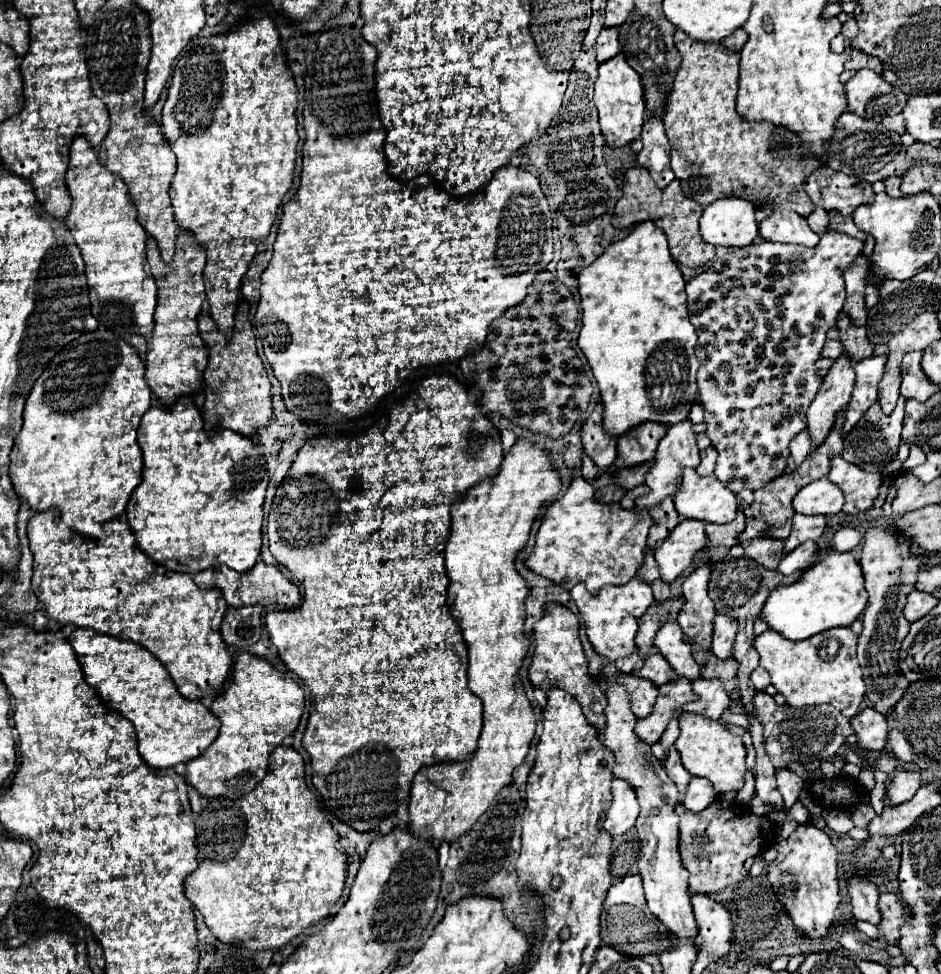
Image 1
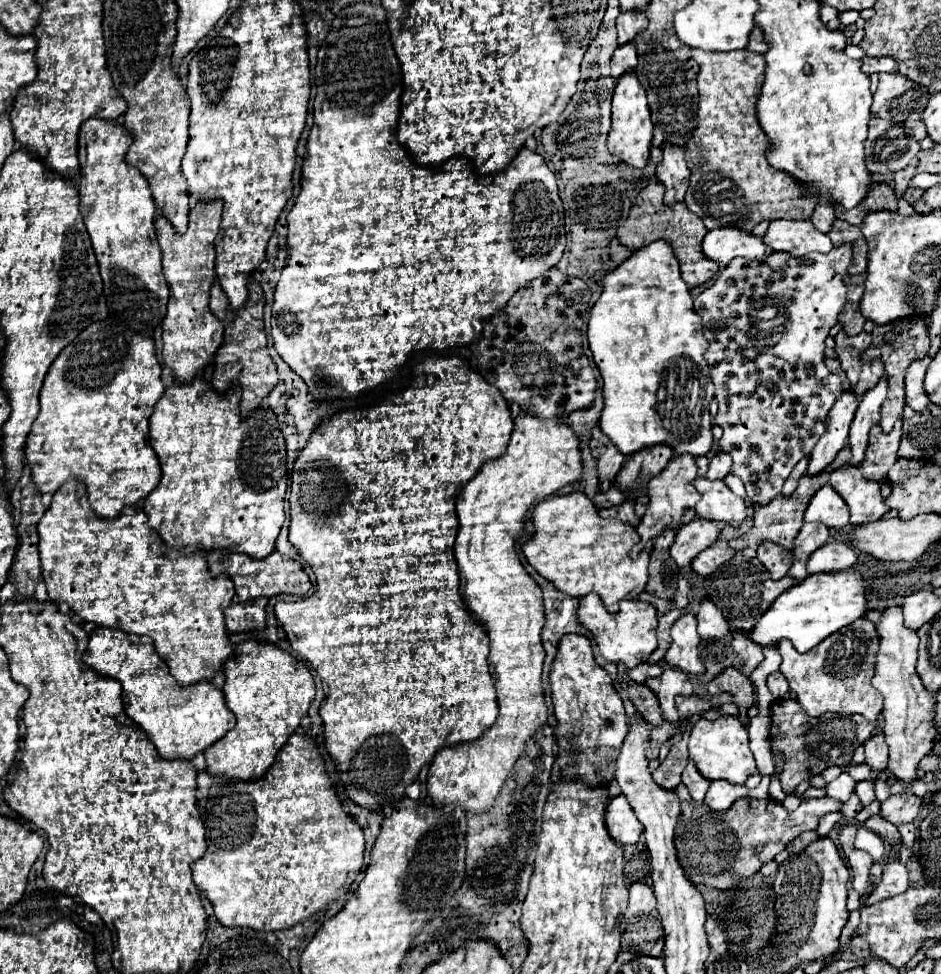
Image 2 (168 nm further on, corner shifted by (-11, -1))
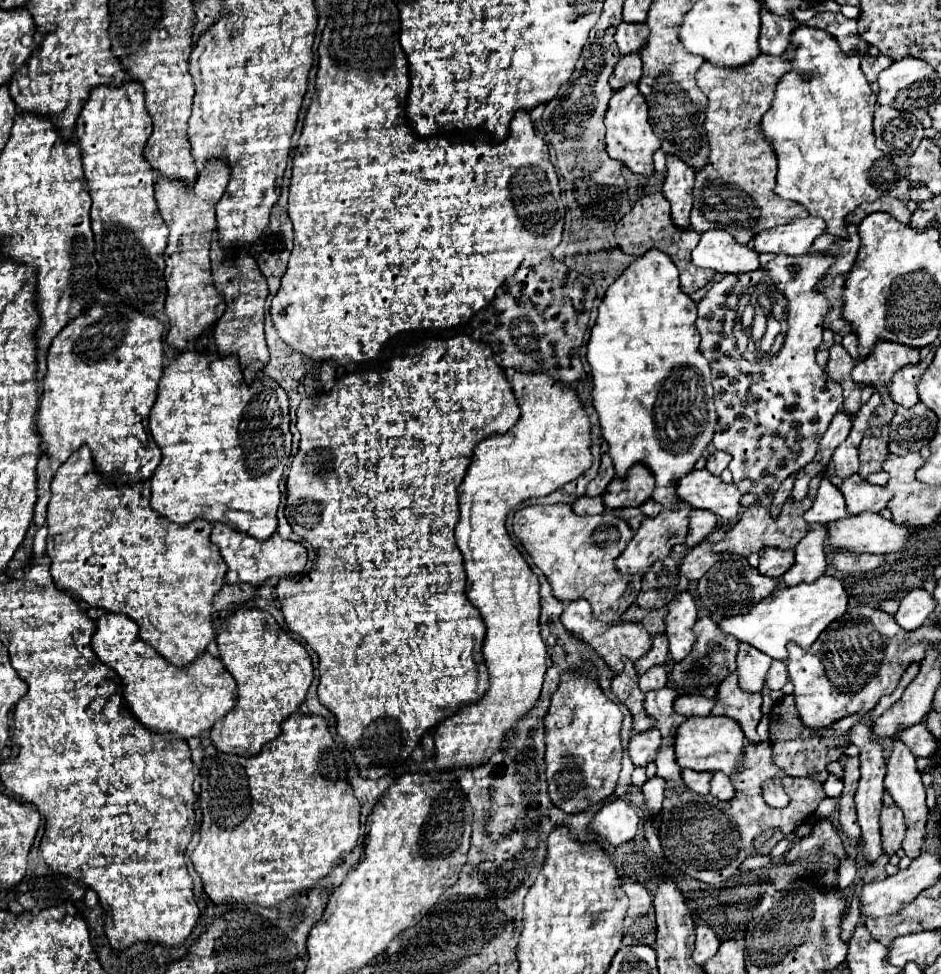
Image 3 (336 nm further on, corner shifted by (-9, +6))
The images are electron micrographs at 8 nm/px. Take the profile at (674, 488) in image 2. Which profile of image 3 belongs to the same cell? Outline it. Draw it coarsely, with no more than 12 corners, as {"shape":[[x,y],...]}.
{"shape":[[689,503],[641,523],[615,565],[645,573],[685,541]]}

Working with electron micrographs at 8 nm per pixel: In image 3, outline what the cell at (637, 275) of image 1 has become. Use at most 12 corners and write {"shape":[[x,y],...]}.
{"shape":[[659,249],[587,343],[617,477],[671,507],[715,433],[697,305]]}

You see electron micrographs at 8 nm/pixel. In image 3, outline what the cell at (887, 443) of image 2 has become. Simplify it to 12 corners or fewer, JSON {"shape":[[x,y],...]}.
{"shape":[[889,427],[859,445],[859,475],[881,471],[889,455]]}

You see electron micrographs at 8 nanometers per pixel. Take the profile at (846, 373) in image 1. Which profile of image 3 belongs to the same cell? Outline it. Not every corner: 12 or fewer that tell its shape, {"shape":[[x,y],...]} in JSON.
{"shape":[[837,411],[821,437],[817,455],[797,473],[793,499],[807,495],[809,481],[831,461],[851,431],[851,419]]}

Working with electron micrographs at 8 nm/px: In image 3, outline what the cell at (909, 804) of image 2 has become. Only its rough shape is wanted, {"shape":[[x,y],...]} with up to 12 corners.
{"shape":[[883,807],[883,851],[893,855],[905,837],[901,809]]}

